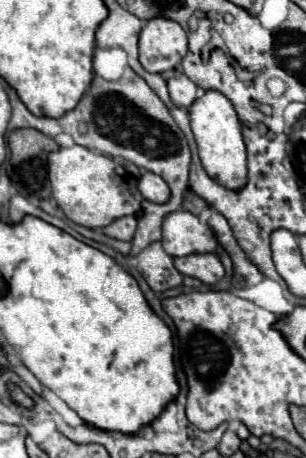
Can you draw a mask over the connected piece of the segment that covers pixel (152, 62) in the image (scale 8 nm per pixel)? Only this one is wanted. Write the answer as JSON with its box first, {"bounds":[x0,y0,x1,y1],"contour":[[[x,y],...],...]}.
{"bounds":[139,17,187,73],"contour":[[[167,17],[145,21],[139,33],[139,61],[149,73],[167,73],[181,65],[187,53],[185,29]]]}

